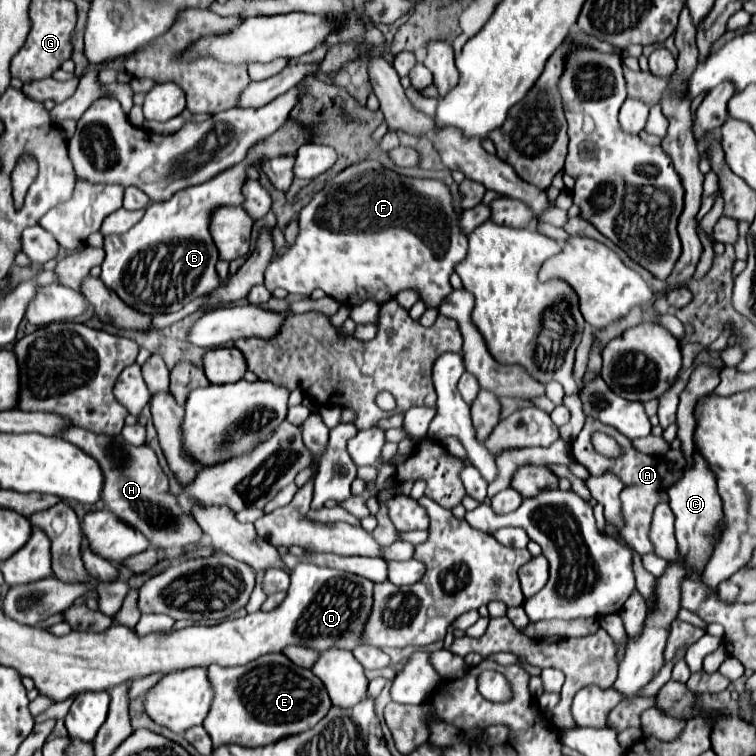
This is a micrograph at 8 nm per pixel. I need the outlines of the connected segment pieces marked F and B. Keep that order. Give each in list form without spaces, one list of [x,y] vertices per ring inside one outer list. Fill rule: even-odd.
[[[365,159],[349,165],[299,213],[299,233],[291,249],[273,259],[265,271],[265,287],[273,293],[277,287],[295,295],[311,295],[313,289],[323,289],[329,297],[343,305],[361,305],[375,301],[381,305],[396,297],[399,291],[415,289],[427,309],[439,309],[439,301],[453,291],[449,277],[453,267],[465,259],[467,237],[459,227],[459,213],[453,207],[453,195],[443,181],[415,179],[399,175],[379,161]],[[353,221],[367,223],[365,229],[353,229]]]
[[[287,121],[271,137],[253,145],[239,165],[225,169],[203,185],[187,187],[175,193],[169,201],[151,203],[143,219],[131,231],[105,237],[105,261],[99,275],[101,281],[113,289],[129,307],[149,315],[175,313],[189,301],[219,287],[219,277],[215,271],[219,253],[213,247],[209,233],[211,213],[223,205],[243,205],[245,197],[241,189],[247,181],[249,167],[261,165],[263,161],[281,155],[295,155],[297,149],[307,143],[313,143],[313,133]]]

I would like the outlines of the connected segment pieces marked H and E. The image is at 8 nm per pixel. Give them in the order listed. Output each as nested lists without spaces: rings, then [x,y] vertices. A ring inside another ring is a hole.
[[[71,425],[63,439],[73,443],[75,447],[83,449],[87,455],[95,457],[99,461],[99,467],[103,469],[103,503],[115,513],[121,521],[131,525],[133,529],[141,531],[151,547],[161,549],[183,549],[191,543],[199,543],[203,539],[203,531],[197,525],[197,521],[191,521],[183,509],[179,509],[179,503],[175,501],[175,495],[169,495],[169,479],[165,471],[159,465],[159,459],[155,451],[147,445],[131,445],[121,435],[115,437],[103,437],[91,431],[85,431],[81,427]]]
[[[283,653],[263,655],[247,665],[237,667],[207,667],[207,679],[215,697],[203,721],[213,747],[237,743],[243,747],[261,747],[283,737],[303,733],[315,727],[331,709],[325,685],[309,669],[291,663]]]

